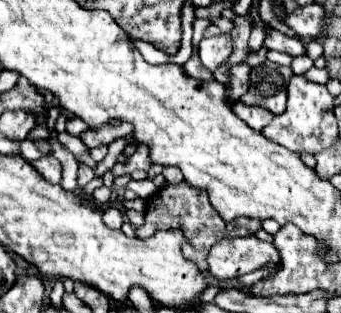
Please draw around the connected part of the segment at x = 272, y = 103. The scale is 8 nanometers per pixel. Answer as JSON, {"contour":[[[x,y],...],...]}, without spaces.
{"contour":[[[264,61],[250,71],[250,87],[240,97],[244,105],[258,105],[274,115],[286,111],[286,89],[292,77],[290,67],[276,65],[272,61]]]}

